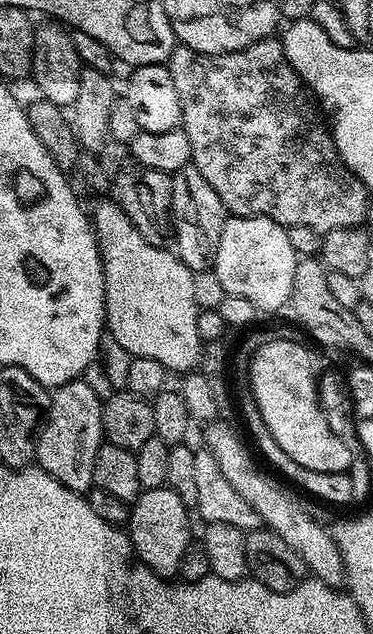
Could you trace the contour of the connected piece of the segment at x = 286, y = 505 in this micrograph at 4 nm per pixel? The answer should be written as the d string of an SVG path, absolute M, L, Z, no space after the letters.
M211 421L204 427L204 431L206 431L205 450L210 451L212 457L216 457L220 469L224 472L224 478L232 485L232 489L236 489L236 493L240 493L240 497L244 497L244 501L248 501L248 505L252 505L252 509L256 509L256 513L269 530L278 534L290 548L296 549L296 553L300 553L307 572L313 578L319 579L329 587L341 588L346 582L346 570L333 534L329 530L325 531L286 492L287 484L281 478L275 477L269 470L266 472L258 468L259 460L256 458L255 452L248 446L247 440L241 434L238 436L226 423L229 422Z

